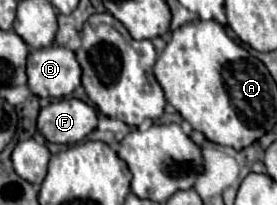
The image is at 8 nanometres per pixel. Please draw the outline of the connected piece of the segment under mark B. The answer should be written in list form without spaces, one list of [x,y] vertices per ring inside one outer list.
[[[50,45],[28,53],[28,87],[38,97],[68,97],[82,77],[82,67],[68,47]]]

